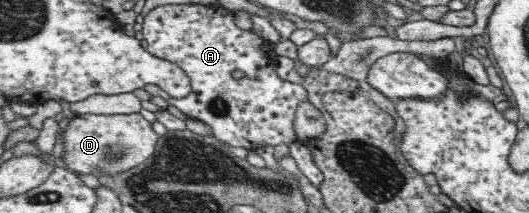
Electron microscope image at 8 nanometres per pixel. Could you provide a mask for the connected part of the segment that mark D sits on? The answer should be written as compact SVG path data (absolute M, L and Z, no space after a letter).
M140 113L132 114L79 114L73 118L63 138L68 169L92 175L97 169L106 173L120 173L139 166L155 153L159 134Z

